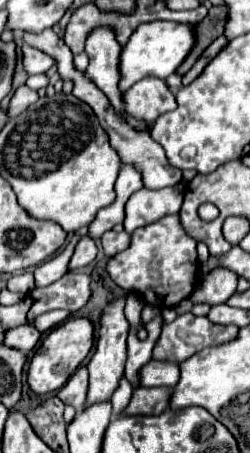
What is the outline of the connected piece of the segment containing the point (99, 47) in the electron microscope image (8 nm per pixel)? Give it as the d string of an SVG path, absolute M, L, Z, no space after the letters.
M94 30L94 34L90 34L90 38L86 40L86 54L90 58L90 64L84 70L84 76L88 80L92 80L108 96L112 108L126 124L130 124L138 132L148 132L150 124L130 116L122 106L124 104L122 90L118 88L118 82L120 82L118 64L120 64L122 46L116 42L114 32L112 30Z

